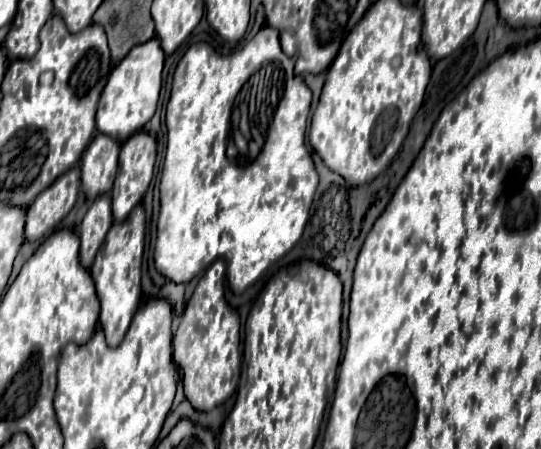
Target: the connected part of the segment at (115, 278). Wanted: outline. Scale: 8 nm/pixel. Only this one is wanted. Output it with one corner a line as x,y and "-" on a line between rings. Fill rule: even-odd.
137,205
129,217
121,223
113,223
105,243
95,255
91,275
97,287
97,295
101,301
101,327
105,331
107,343
119,345
121,337
127,333
131,317
141,301
141,259
143,259
143,239
145,239
145,211

